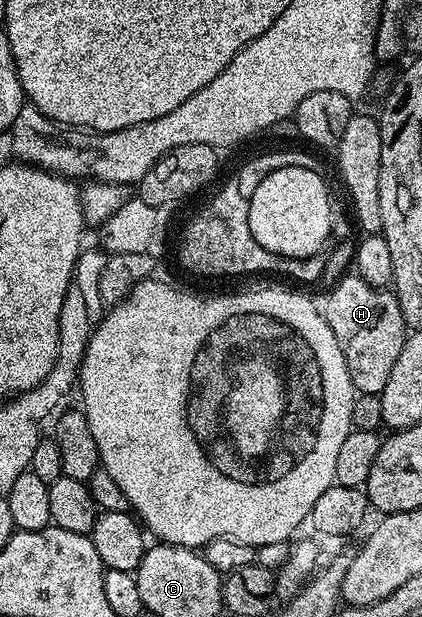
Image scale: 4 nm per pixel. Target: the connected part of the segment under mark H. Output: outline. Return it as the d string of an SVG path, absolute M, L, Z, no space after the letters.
M348 273L326 297L328 300L322 303L324 320L334 329L334 337L338 337L338 349L346 357L350 381L361 396L379 396L386 381L390 381L390 369L394 369L394 361L398 361L406 338L402 309L395 294L388 289L370 287L359 275Z

